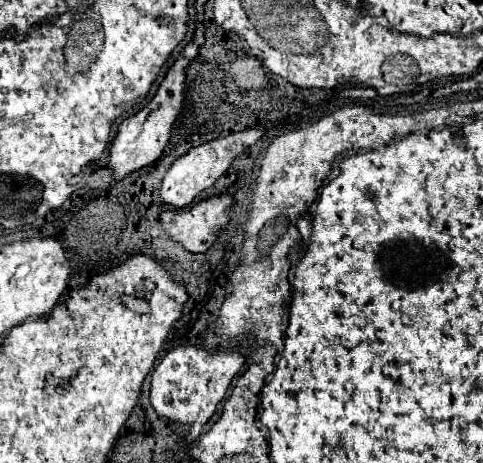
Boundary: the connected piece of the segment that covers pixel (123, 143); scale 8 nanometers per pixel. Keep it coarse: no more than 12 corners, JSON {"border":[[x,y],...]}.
{"border":[[195,36],[155,97],[127,117],[109,149],[119,181],[161,157],[183,105],[185,67],[205,42]]}

